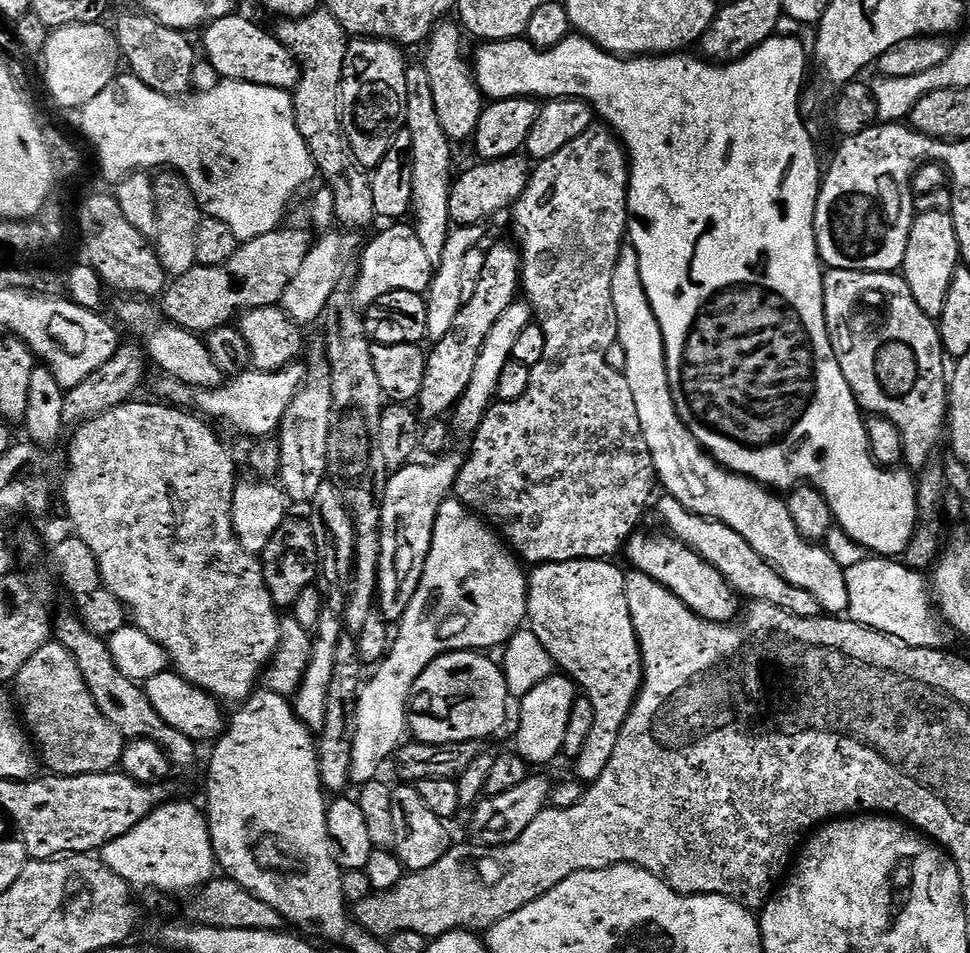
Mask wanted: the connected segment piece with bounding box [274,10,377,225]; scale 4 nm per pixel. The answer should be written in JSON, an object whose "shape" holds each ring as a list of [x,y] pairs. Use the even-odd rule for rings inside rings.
{"shape":[[[317,10],[302,17],[300,20],[281,19],[274,34],[284,45],[291,50],[292,56],[300,65],[300,81],[294,89],[294,103],[296,106],[296,125],[306,142],[306,146],[312,155],[312,163],[315,171],[324,175],[323,183],[334,194],[334,210],[336,219],[343,224],[368,224],[377,219],[374,210],[374,190],[372,189],[371,175],[358,162],[352,145],[349,144],[344,130],[344,124],[340,120],[340,87],[342,86],[342,74],[346,62],[346,50],[350,43],[350,37],[344,31],[338,20],[327,10]]]}

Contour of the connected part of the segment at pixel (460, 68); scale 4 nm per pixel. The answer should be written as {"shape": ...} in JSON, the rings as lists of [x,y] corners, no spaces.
{"shape":[[[441,22],[436,25],[435,30],[432,32],[430,39],[427,41],[426,49],[428,48],[428,53],[425,54],[424,60],[422,60],[422,66],[426,70],[426,74],[430,78],[430,87],[432,93],[434,94],[434,106],[438,109],[438,119],[442,122],[442,130],[446,130],[446,134],[454,142],[460,142],[460,140],[471,141],[476,134],[476,127],[478,126],[478,118],[482,118],[486,107],[486,97],[483,92],[481,92],[479,86],[476,85],[476,77],[474,75],[473,65],[470,63],[469,57],[468,60],[464,57],[464,40],[466,41],[465,33],[462,31],[459,23],[452,22]]]}

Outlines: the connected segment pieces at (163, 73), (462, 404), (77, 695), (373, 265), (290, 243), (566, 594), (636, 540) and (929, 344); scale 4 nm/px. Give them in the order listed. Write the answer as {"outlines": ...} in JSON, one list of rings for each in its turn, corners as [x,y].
{"outlines":[[[[136,12],[122,17],[114,27],[116,47],[123,63],[128,63],[127,71],[146,82],[150,90],[173,98],[187,97],[193,91],[192,75],[198,59],[197,45],[195,48],[184,32],[162,26],[153,16]]],[[[517,302],[510,306],[510,310],[506,310],[502,314],[502,318],[498,318],[498,322],[494,322],[490,334],[486,334],[482,354],[478,354],[478,362],[474,365],[470,386],[466,386],[462,398],[451,413],[450,428],[455,435],[457,432],[458,435],[468,438],[478,430],[485,414],[494,403],[494,397],[498,390],[498,378],[502,378],[502,369],[506,366],[506,362],[512,359],[514,342],[518,342],[518,334],[522,334],[522,330],[526,330],[526,326],[533,323],[533,320],[532,305],[527,302]]],[[[59,642],[46,643],[37,650],[16,675],[15,688],[14,700],[19,715],[43,763],[44,760],[48,763],[49,773],[89,776],[113,771],[119,765],[124,753],[125,736],[103,716],[91,697],[75,657]]],[[[396,222],[380,233],[364,252],[360,260],[360,273],[354,284],[354,299],[361,309],[367,310],[382,294],[394,294],[398,290],[427,293],[432,284],[434,266],[422,242],[418,242],[415,227],[408,222]]],[[[281,226],[270,234],[262,234],[253,240],[243,241],[234,258],[230,258],[230,262],[222,262],[222,266],[197,264],[196,267],[186,270],[186,274],[175,277],[164,290],[163,319],[167,323],[185,328],[187,332],[207,334],[219,328],[229,327],[237,317],[250,310],[277,307],[284,299],[286,286],[290,286],[290,282],[294,282],[295,276],[298,275],[298,270],[302,270],[302,262],[314,243],[313,233],[307,227],[304,227],[305,229],[288,227]]],[[[571,560],[557,564],[537,564],[528,576],[528,615],[526,624],[530,631],[546,646],[553,665],[573,681],[581,693],[594,706],[594,726],[585,746],[574,760],[575,779],[595,782],[606,770],[606,762],[618,746],[618,734],[634,706],[640,687],[644,685],[644,663],[640,657],[640,643],[626,606],[625,573],[619,572],[608,560]]],[[[636,531],[626,545],[628,560],[635,571],[654,578],[670,590],[692,612],[715,624],[731,624],[741,615],[742,597],[708,562],[671,534]]],[[[828,268],[824,274],[824,317],[838,366],[842,366],[842,374],[857,404],[865,413],[881,416],[898,426],[902,434],[904,464],[909,469],[927,468],[935,457],[932,455],[940,439],[943,436],[945,439],[948,422],[950,380],[946,368],[944,372],[946,357],[937,321],[927,316],[918,302],[914,302],[910,286],[904,281],[903,275],[837,268]]]]}

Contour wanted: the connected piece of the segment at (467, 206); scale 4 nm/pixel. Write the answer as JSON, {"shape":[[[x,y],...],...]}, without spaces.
{"shape":[[[520,154],[507,156],[501,160],[476,162],[473,168],[466,169],[461,176],[459,173],[453,179],[450,190],[450,218],[453,225],[461,228],[475,224],[483,225],[484,220],[490,219],[491,216],[504,211],[507,213],[522,198],[528,186],[529,175],[529,161]]]}

